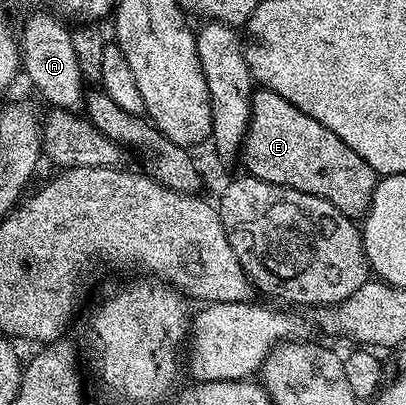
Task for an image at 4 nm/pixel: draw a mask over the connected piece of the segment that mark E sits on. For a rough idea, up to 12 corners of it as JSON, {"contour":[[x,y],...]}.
{"contour":[[251,93],[244,169],[366,216],[377,173],[317,118]]}

